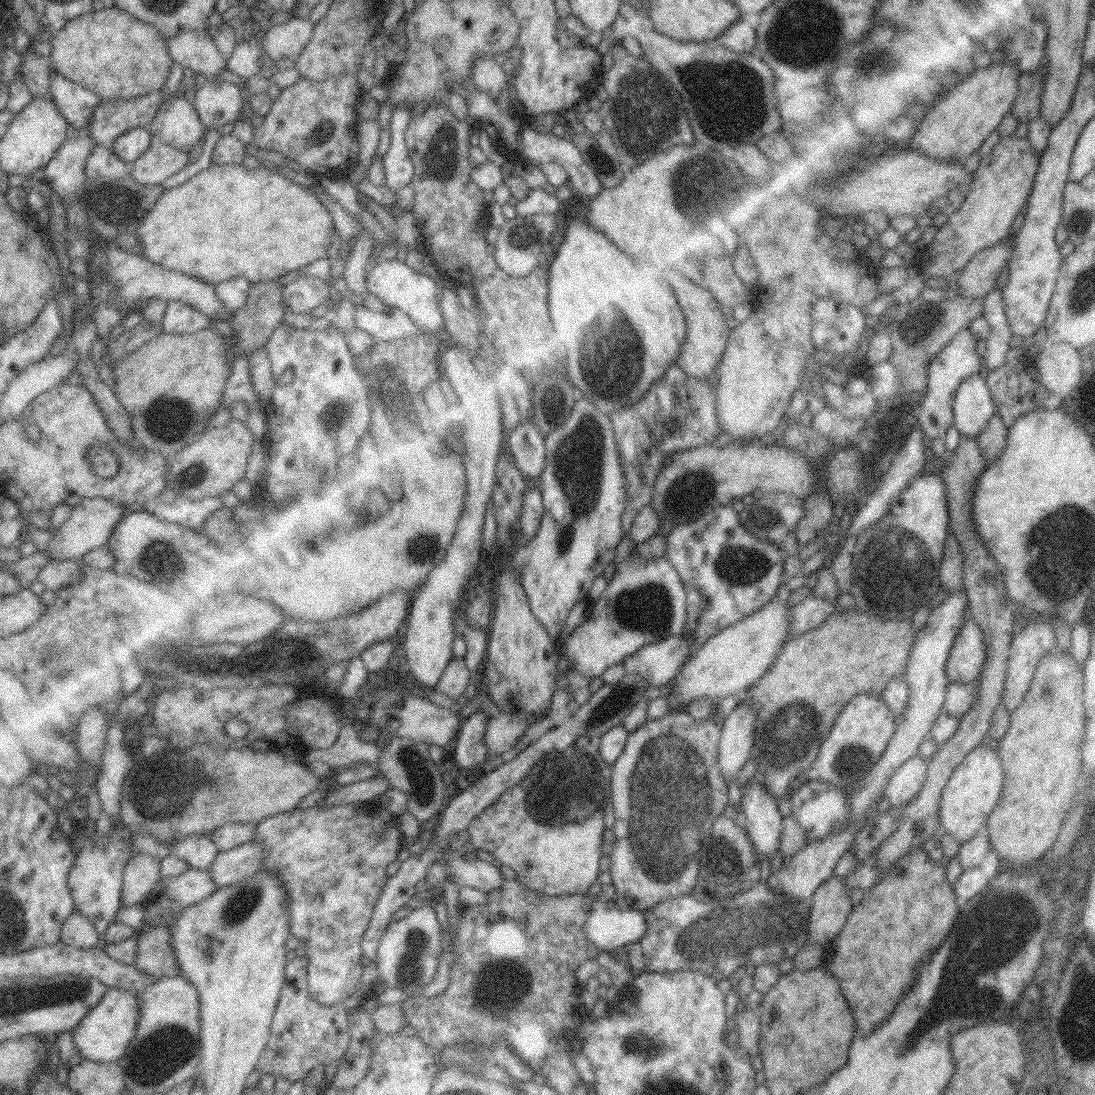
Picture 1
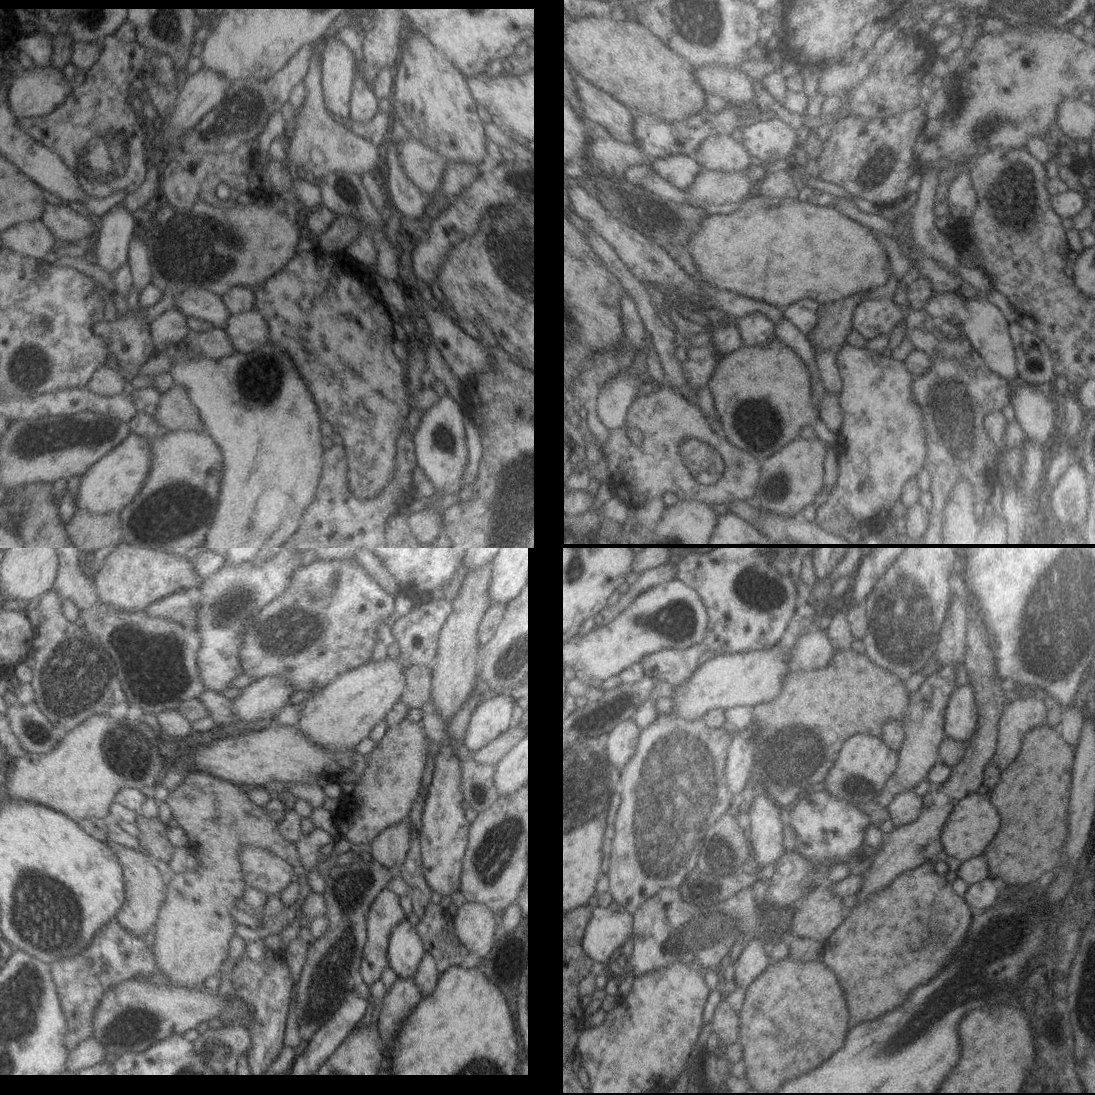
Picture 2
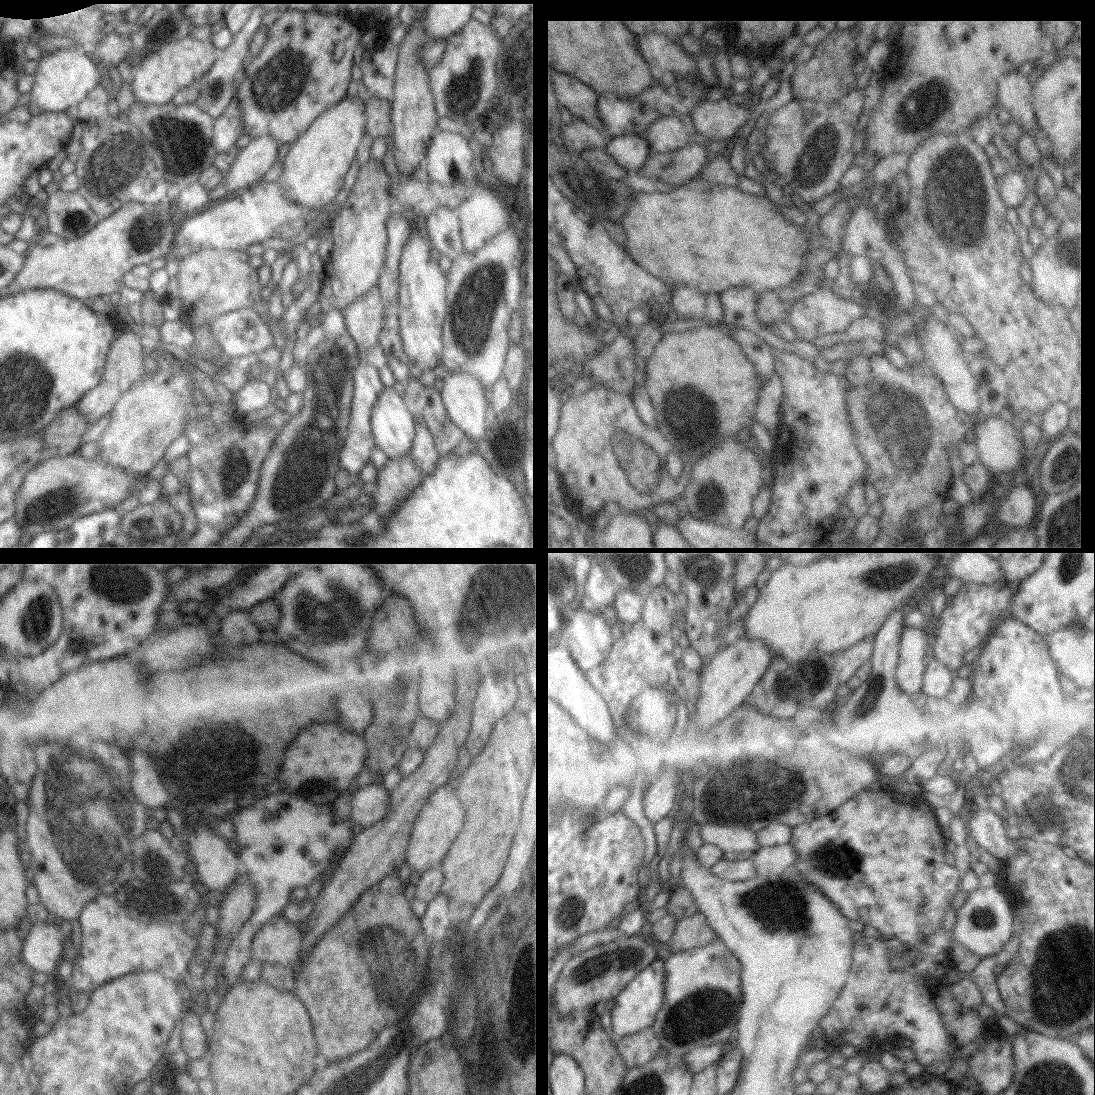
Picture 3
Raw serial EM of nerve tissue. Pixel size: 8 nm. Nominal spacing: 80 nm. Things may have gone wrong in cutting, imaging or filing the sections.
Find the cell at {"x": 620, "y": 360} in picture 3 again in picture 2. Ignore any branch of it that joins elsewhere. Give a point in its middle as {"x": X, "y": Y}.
{"x": 699, "y": 369}

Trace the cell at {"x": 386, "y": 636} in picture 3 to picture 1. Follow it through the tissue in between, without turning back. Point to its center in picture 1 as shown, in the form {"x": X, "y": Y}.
{"x": 952, "y": 573}

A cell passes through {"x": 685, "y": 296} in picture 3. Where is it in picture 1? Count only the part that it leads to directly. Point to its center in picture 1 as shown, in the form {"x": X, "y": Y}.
{"x": 181, "y": 319}

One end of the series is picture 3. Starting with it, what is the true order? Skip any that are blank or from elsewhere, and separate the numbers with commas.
3, 2, 1

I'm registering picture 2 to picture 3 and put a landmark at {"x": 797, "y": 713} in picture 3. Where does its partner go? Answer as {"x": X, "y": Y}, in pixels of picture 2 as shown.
{"x": 244, "y": 146}

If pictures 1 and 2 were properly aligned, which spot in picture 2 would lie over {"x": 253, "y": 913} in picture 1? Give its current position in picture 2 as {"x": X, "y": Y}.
{"x": 279, "y": 382}

